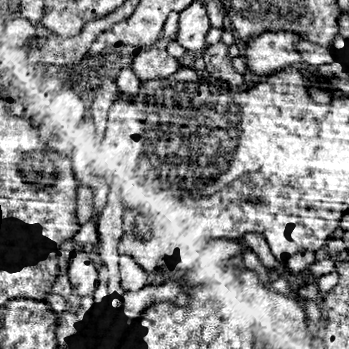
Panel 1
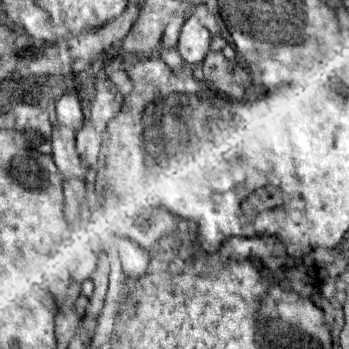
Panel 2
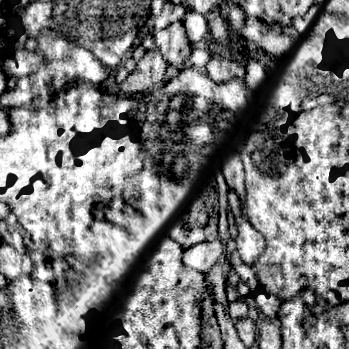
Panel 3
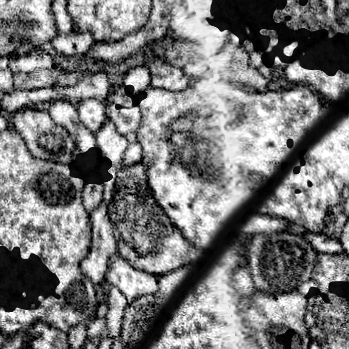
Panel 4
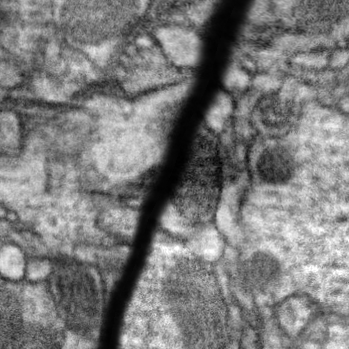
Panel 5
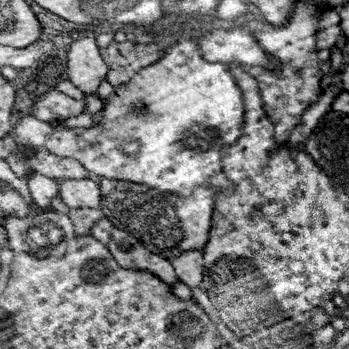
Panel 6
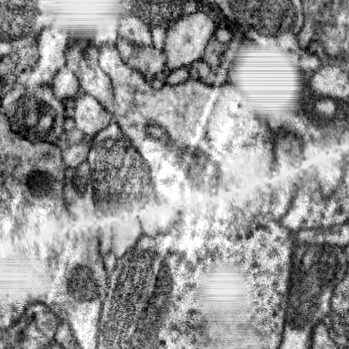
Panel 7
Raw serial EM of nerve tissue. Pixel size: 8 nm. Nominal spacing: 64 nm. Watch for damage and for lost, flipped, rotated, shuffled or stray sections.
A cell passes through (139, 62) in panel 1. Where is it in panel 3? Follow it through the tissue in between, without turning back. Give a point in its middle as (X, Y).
(218, 69)

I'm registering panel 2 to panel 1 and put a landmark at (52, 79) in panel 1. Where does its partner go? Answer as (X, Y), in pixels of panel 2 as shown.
(53, 88)

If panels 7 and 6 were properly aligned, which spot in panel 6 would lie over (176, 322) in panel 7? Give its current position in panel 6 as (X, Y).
(283, 279)

